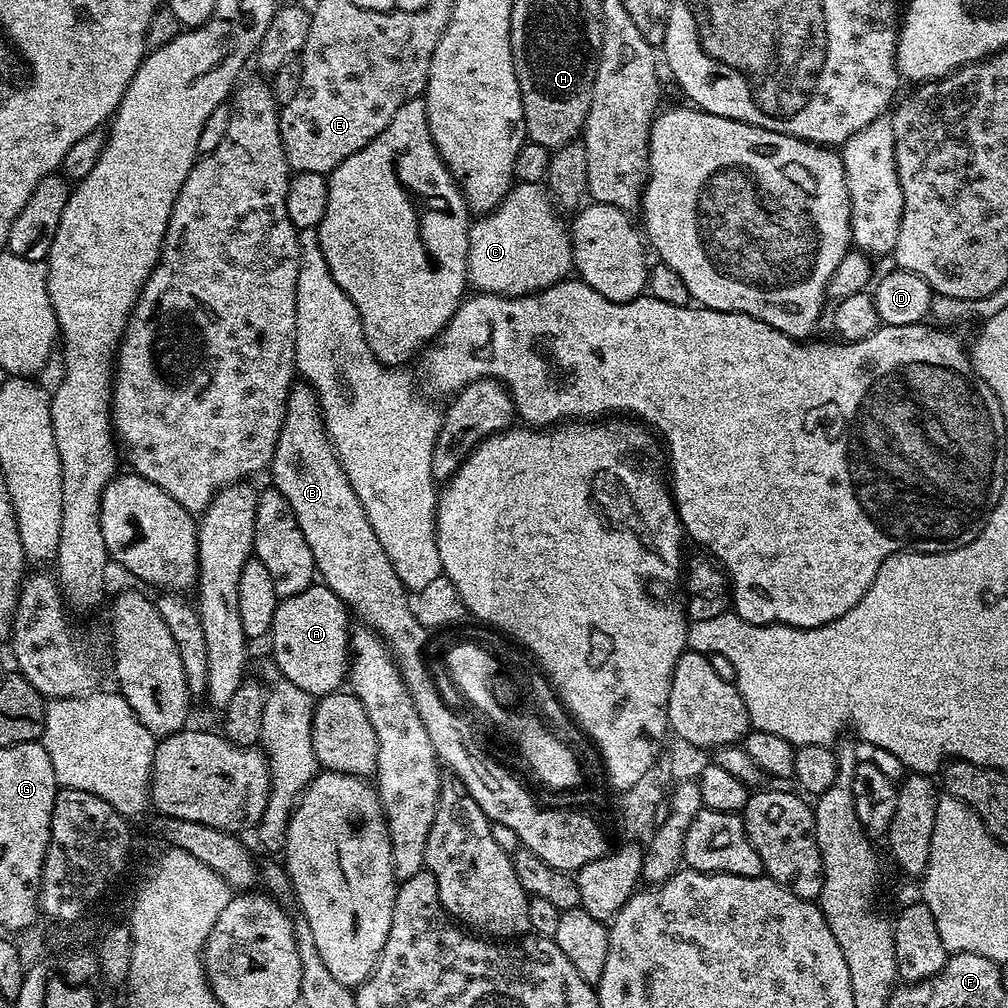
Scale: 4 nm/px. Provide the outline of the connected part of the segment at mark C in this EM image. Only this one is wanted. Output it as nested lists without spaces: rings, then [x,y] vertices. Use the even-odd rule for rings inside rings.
[[[517,183],[509,188],[494,211],[471,221],[468,230],[469,285],[480,294],[527,296],[565,279],[574,268],[572,242],[569,229],[560,221],[559,214],[552,197],[539,183]]]

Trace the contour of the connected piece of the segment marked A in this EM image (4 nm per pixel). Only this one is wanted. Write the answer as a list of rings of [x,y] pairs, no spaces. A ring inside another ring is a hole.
[[[313,582],[302,594],[283,597],[274,610],[274,622],[270,633],[272,640],[271,663],[294,686],[302,686],[306,694],[319,698],[339,692],[345,687],[350,663],[350,623],[348,624],[349,609],[323,582]]]

